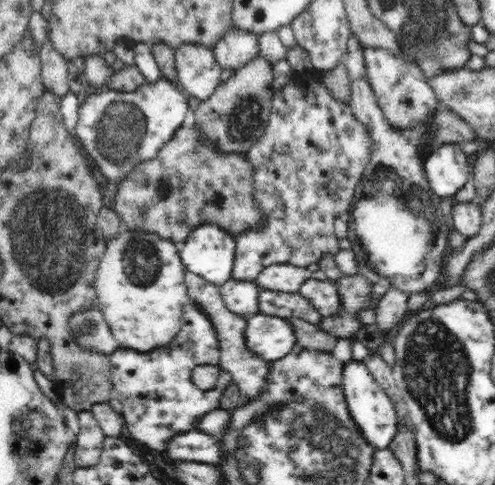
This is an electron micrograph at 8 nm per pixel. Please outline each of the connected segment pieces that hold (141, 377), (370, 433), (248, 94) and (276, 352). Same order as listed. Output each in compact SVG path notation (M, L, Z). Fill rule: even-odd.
M190 302L184 310L182 318L182 330L170 344L141 353L132 349L118 349L108 355L111 364L111 381L113 384L113 395L122 403L121 414L125 418L126 428L130 431L132 438L140 444L145 444L152 450L166 452L168 443L176 436L185 432L198 430L199 420L208 412L221 408L220 399L223 392L233 385L232 375L223 370L220 372L218 386L214 390L200 390L192 382L192 369L202 364L214 364L218 366L221 362L221 352L218 331L212 324L210 317L201 309L199 304Z
M351 361L343 368L342 390L350 416L362 431L362 436L373 445L374 450L389 448L399 429L393 401L363 362Z
M260 56L237 70L226 82L222 82L220 88L202 100L194 110L194 128L198 130L198 139L212 145L218 153L244 154L254 142L258 142L268 125L272 96L272 66L270 61Z
M258 312L246 321L246 346L266 361L280 360L297 344L289 319Z

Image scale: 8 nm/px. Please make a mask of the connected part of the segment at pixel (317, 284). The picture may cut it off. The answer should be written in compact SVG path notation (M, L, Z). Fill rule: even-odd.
M308 279L299 288L299 293L305 296L324 317L341 317L343 304L336 283L326 279Z

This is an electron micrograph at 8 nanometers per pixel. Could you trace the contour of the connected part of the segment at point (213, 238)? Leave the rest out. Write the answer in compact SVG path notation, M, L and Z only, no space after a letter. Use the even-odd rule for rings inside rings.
M202 224L190 232L179 255L185 269L220 287L232 276L235 240L216 224Z

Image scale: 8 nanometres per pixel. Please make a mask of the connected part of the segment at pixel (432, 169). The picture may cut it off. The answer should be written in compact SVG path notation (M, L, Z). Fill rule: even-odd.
M449 143L432 148L423 157L423 167L432 193L450 199L472 179L473 167L458 145Z

